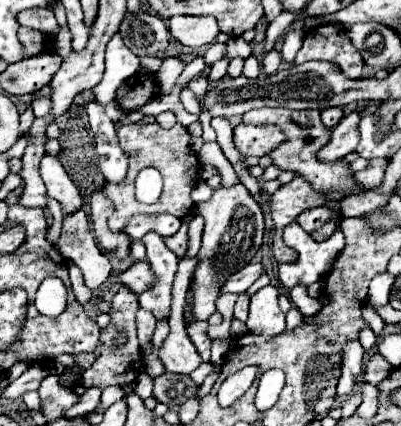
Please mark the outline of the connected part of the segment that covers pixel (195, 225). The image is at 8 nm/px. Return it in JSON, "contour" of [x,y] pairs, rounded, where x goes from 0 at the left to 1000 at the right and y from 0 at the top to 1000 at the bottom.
{"contour":[[[486,507],[471,521],[471,587],[466,587],[466,606],[486,601],[501,582],[501,549],[506,549],[506,507]]]}

